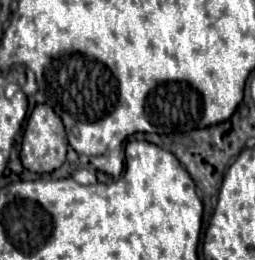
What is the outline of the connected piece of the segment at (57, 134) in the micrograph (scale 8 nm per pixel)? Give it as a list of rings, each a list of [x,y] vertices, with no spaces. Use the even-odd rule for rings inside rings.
[[[36,106],[24,130],[20,160],[24,168],[36,174],[58,170],[66,160],[68,140],[62,120],[50,106]]]

